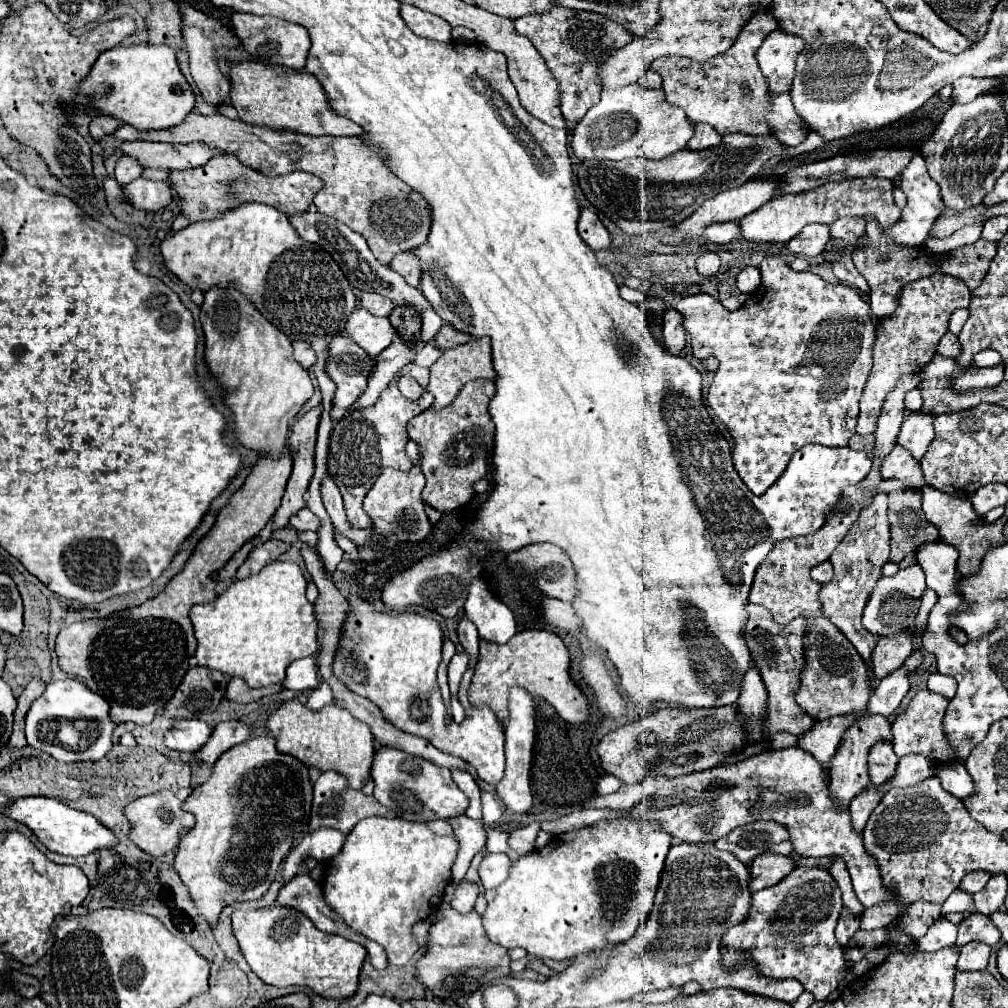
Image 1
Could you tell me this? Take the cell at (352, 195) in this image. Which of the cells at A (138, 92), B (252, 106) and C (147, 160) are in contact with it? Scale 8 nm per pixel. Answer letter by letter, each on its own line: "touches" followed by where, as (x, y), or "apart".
A: touches (158, 128)
B: touches (295, 132)
C: touches (175, 142)

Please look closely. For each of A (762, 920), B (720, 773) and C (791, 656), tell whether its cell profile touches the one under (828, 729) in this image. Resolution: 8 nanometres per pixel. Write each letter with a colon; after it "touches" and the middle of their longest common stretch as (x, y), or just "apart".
A: apart
B: touches (813, 756)
C: touches (808, 730)

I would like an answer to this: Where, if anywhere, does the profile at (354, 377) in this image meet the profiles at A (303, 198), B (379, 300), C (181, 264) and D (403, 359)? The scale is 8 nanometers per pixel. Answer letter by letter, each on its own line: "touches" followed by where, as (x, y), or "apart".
A: apart
B: apart
C: touches (326, 367)
D: touches (367, 384)

